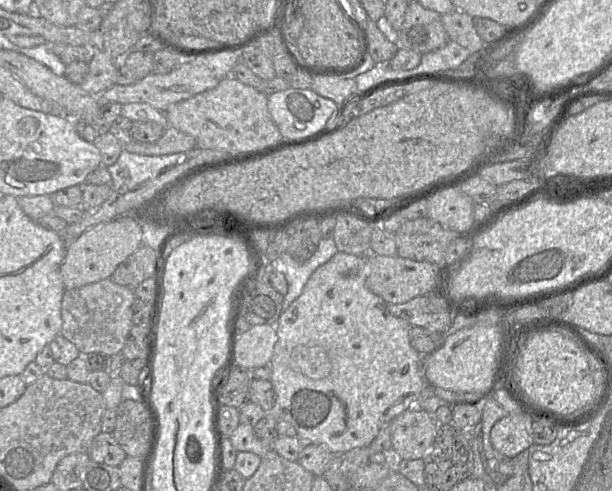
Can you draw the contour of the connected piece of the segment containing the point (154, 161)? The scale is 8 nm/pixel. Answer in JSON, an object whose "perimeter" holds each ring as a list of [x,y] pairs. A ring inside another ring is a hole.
{"perimeter":[[[122,149],[118,160],[113,165],[107,167],[112,177],[113,190],[118,192],[131,191],[140,184],[156,178],[162,172],[169,169],[170,167],[176,164],[183,163],[185,161],[185,158],[186,158],[186,153],[184,152],[167,154],[167,155],[141,155],[141,154],[131,153],[126,149]],[[122,170],[128,171],[127,177],[121,176]]]}

